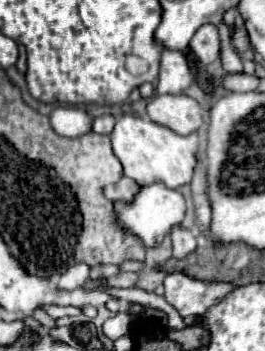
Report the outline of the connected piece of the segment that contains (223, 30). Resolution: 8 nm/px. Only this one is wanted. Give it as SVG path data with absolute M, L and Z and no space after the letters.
M220 23L218 29L220 29L220 37L222 37L222 65L230 73L240 73L242 71L242 61L230 47L230 29L224 23Z

